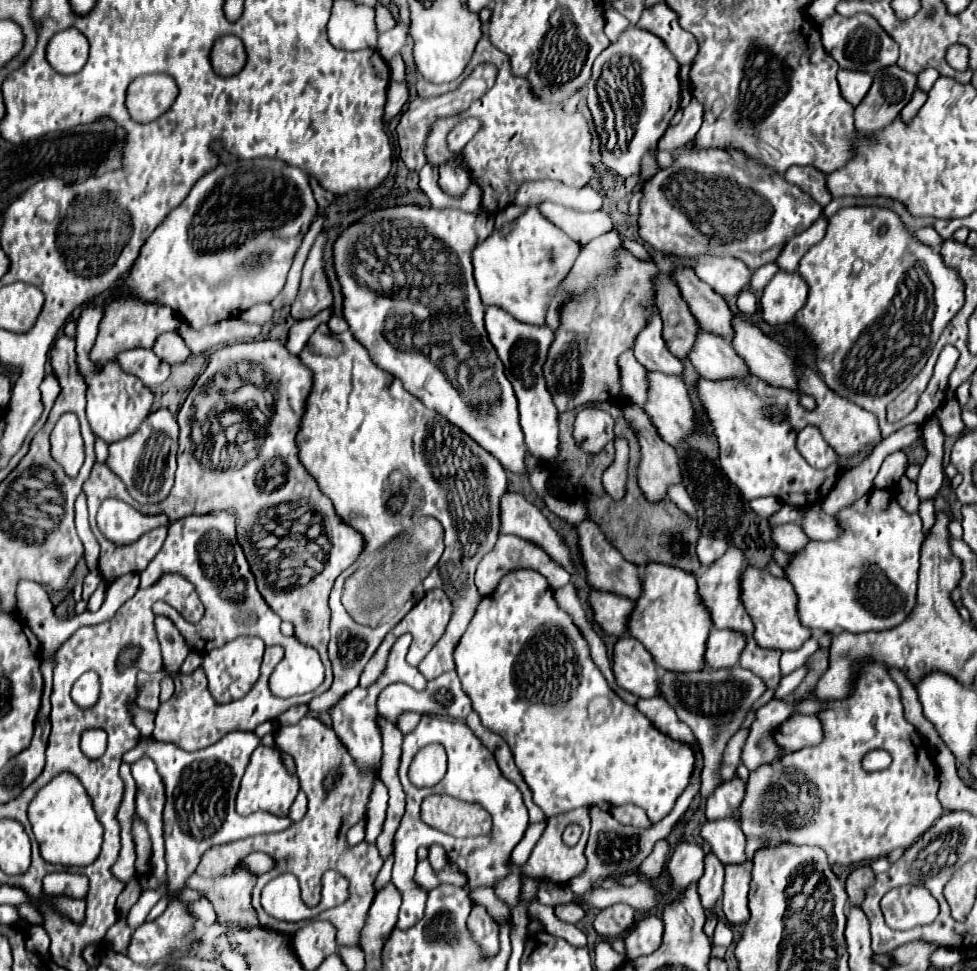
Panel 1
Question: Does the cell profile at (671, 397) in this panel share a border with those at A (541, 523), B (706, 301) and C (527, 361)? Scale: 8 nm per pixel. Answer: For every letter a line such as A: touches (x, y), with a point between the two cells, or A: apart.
A: apart
B: apart
C: apart

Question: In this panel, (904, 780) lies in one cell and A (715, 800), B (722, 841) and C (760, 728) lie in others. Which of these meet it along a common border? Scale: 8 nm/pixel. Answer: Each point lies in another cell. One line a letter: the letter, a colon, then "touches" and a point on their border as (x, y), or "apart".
A: touches (742, 801)
B: touches (745, 839)
C: touches (770, 763)

